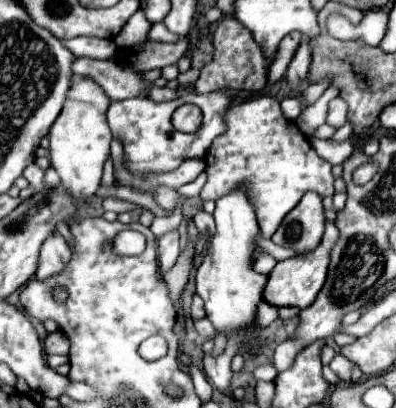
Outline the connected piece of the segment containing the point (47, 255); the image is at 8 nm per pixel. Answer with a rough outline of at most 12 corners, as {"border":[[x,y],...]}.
{"border":[[62,235],[42,245],[36,279],[60,273],[72,257]]}

